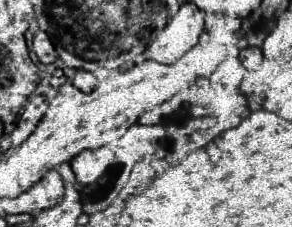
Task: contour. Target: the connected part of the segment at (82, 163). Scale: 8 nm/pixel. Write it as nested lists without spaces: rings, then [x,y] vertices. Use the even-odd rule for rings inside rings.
[[[96,148],[96,150],[84,150],[78,156],[72,158],[70,166],[82,184],[92,184],[96,182],[108,168],[112,160],[112,152],[108,148]]]

